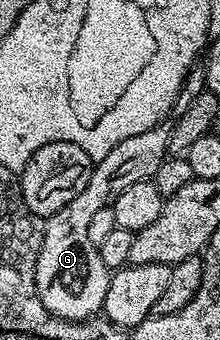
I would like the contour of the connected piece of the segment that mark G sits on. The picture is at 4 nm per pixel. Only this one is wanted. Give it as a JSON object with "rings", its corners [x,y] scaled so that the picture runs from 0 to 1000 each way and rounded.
{"rings":[[[745,368],[691,374],[664,391],[627,391],[627,403],[573,403],[573,415],[518,426],[518,438],[423,488],[391,556],[373,556],[318,603],[282,603],[264,626],[195,647],[164,771],[164,876],[223,929],[295,944],[395,944],[468,906],[509,815],[441,718],[409,709],[400,665],[427,626],[495,606],[555,556],[627,532],[700,526],[718,491],[768,465],[764,388],[768,376]]]}

